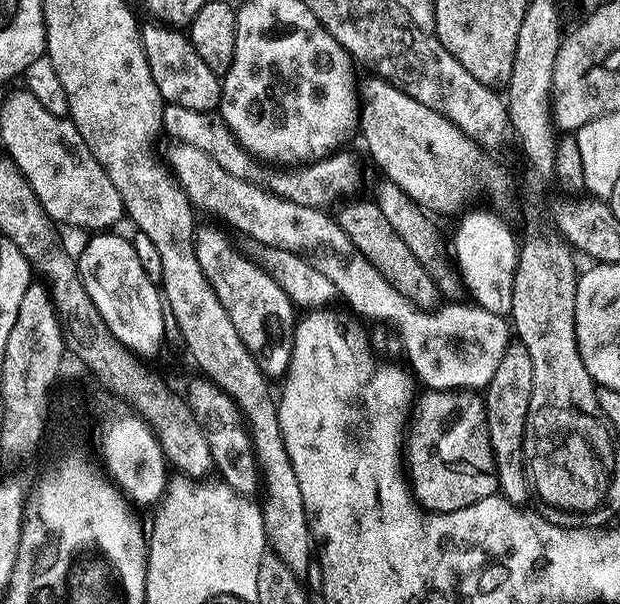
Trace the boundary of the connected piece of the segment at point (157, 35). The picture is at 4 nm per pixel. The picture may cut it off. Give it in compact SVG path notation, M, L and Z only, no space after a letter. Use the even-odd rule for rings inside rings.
M156 26L160 28L152 28L143 33L144 53L148 59L150 66L150 74L154 78L154 82L158 86L158 90L162 94L165 102L177 104L178 106L186 106L186 110L202 110L203 112L216 112L220 106L220 94L222 91L221 77L214 74L214 70L210 70L210 66L206 66L206 62L202 62L202 58L198 58L198 54L194 50L191 39L187 35L184 36L183 31L177 30L172 26Z

